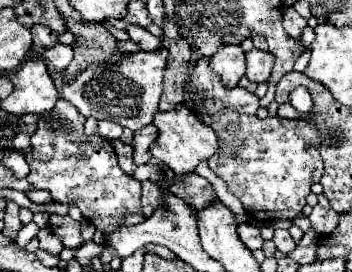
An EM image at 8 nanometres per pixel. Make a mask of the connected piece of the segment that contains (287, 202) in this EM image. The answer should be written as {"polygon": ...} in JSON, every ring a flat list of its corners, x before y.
{"polygon":[[220,110,218,114,200,116,204,124,212,126,220,137,222,148,208,162,210,169,228,184,228,190,238,196,246,212,258,222,272,222,278,218,294,220,306,206,310,186,320,182,324,172,320,152,310,146,318,136,308,120,264,118]]}

